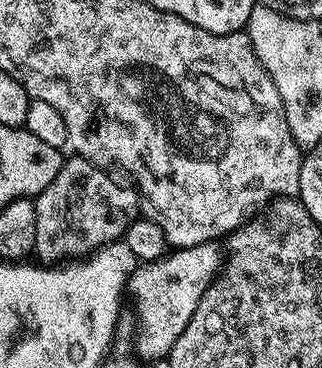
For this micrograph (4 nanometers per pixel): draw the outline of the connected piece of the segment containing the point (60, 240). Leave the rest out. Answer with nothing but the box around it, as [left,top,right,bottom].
[33,157,140,261]

